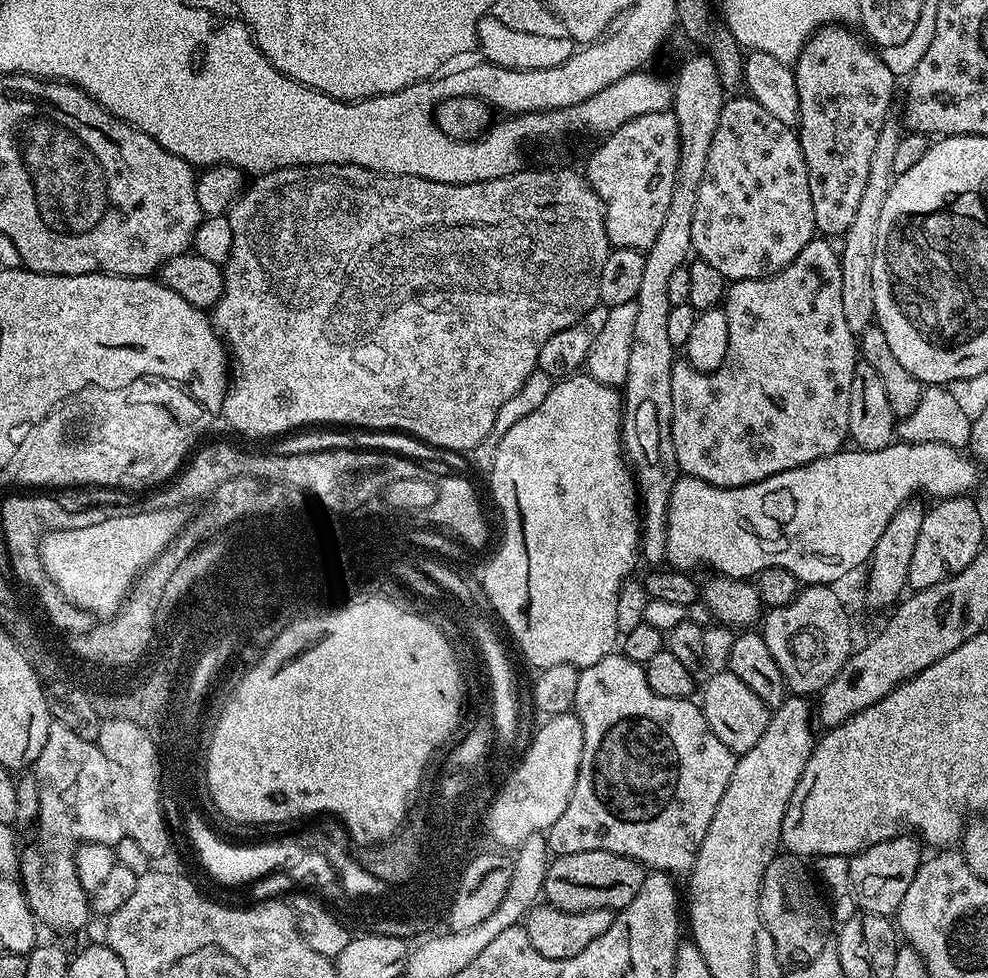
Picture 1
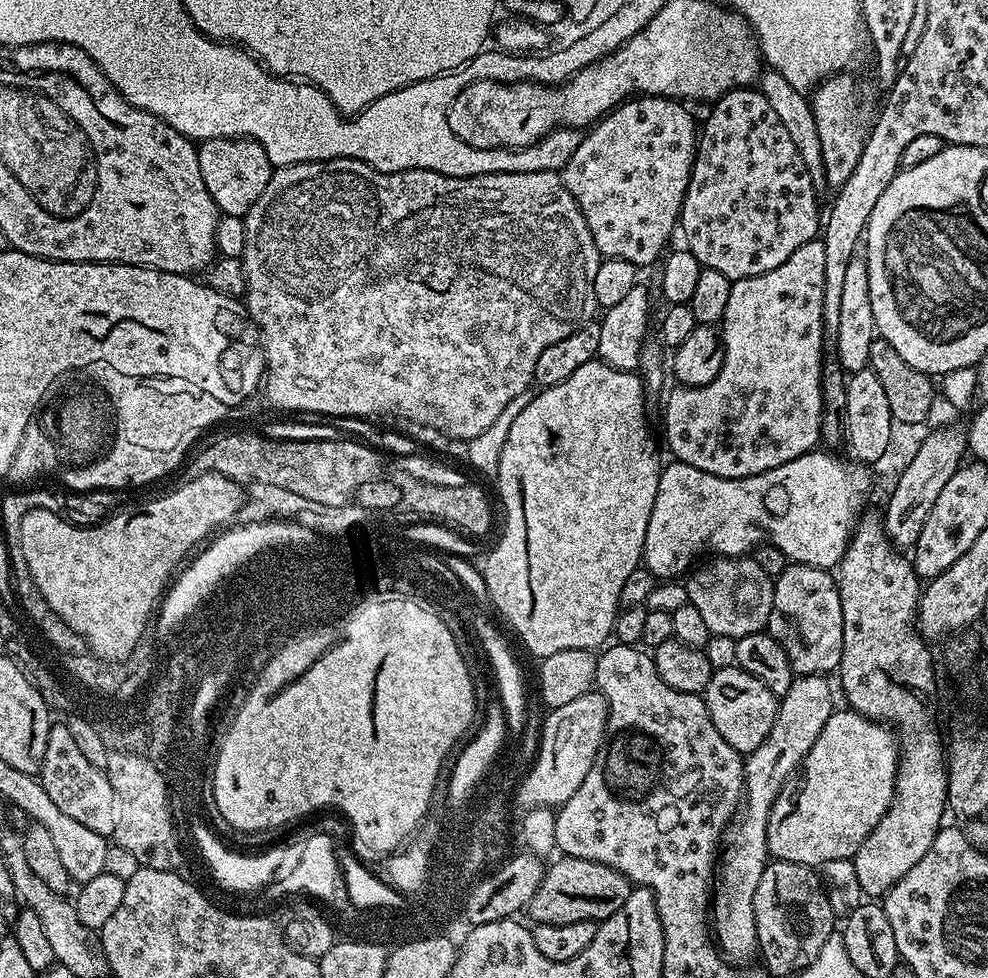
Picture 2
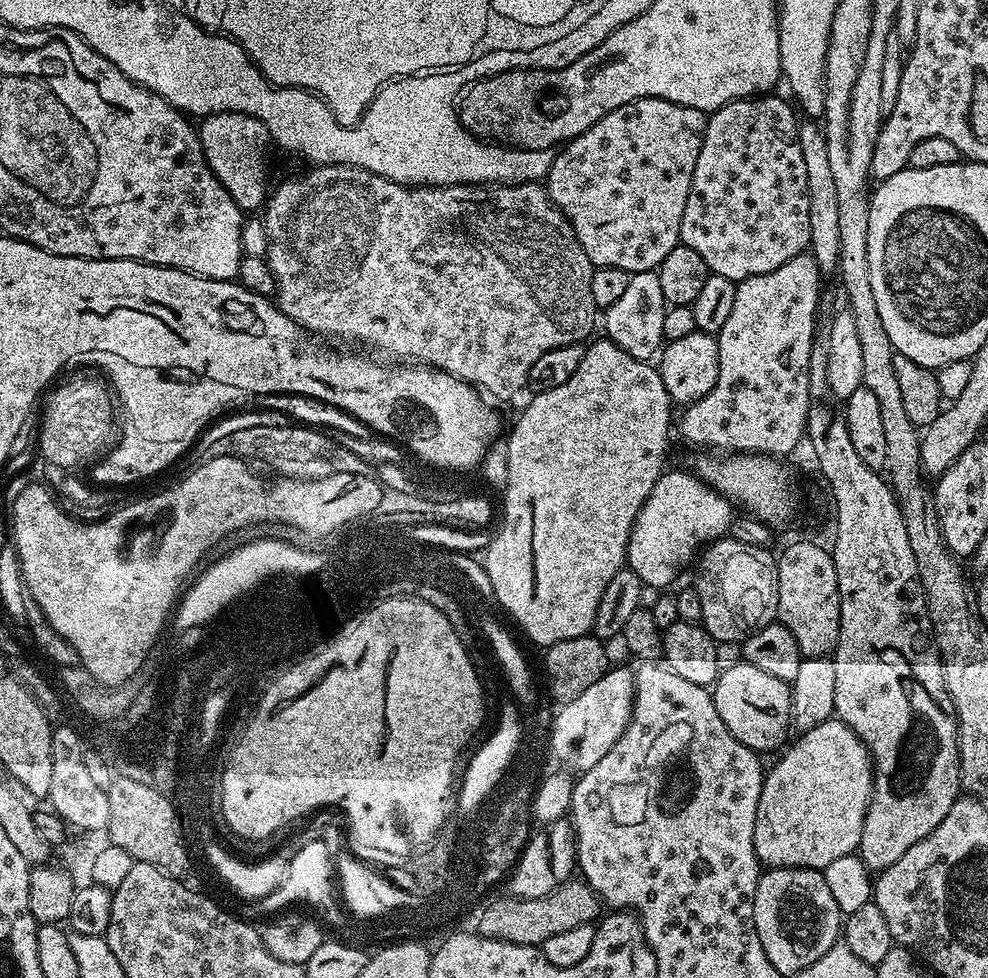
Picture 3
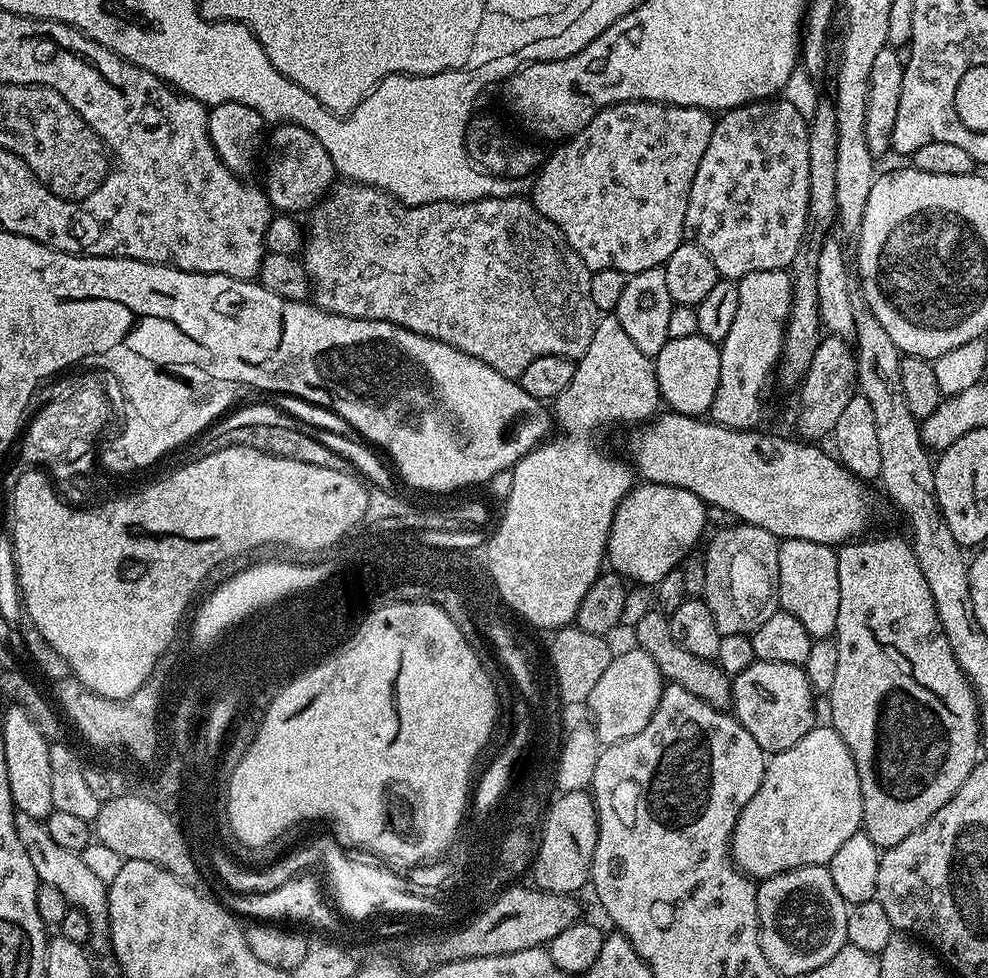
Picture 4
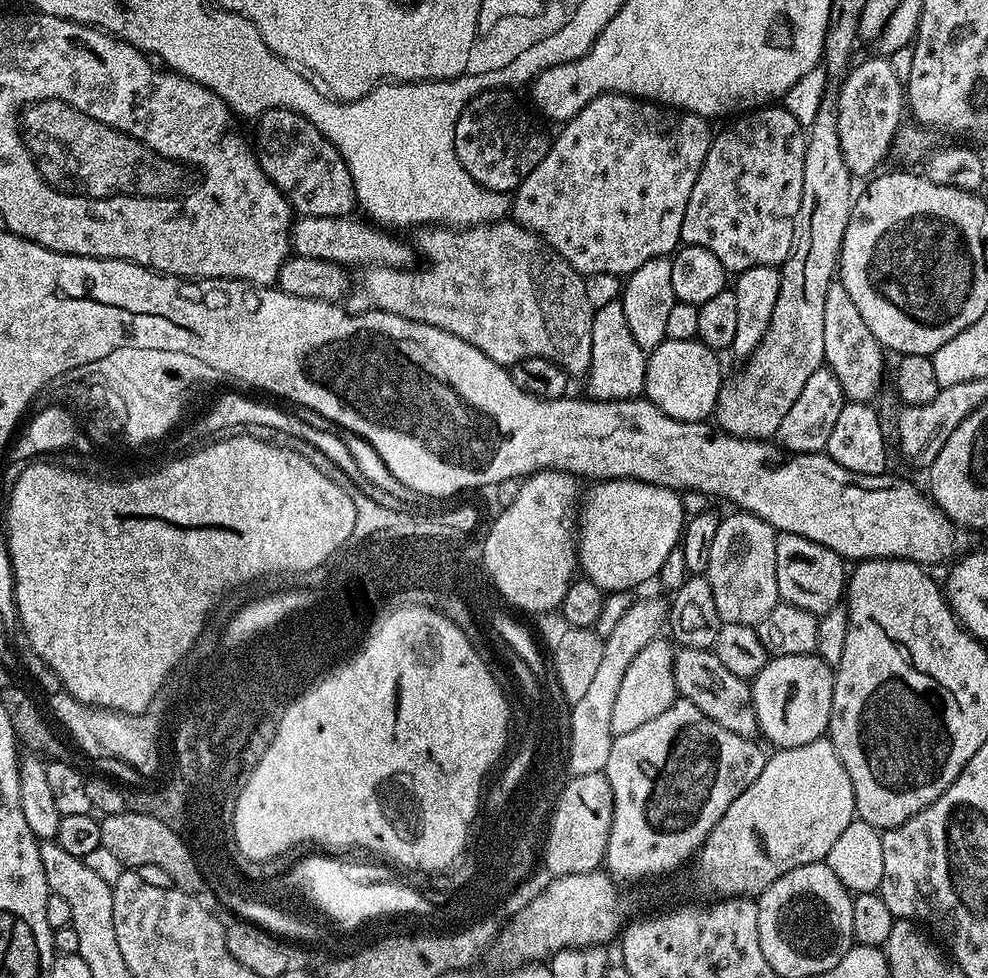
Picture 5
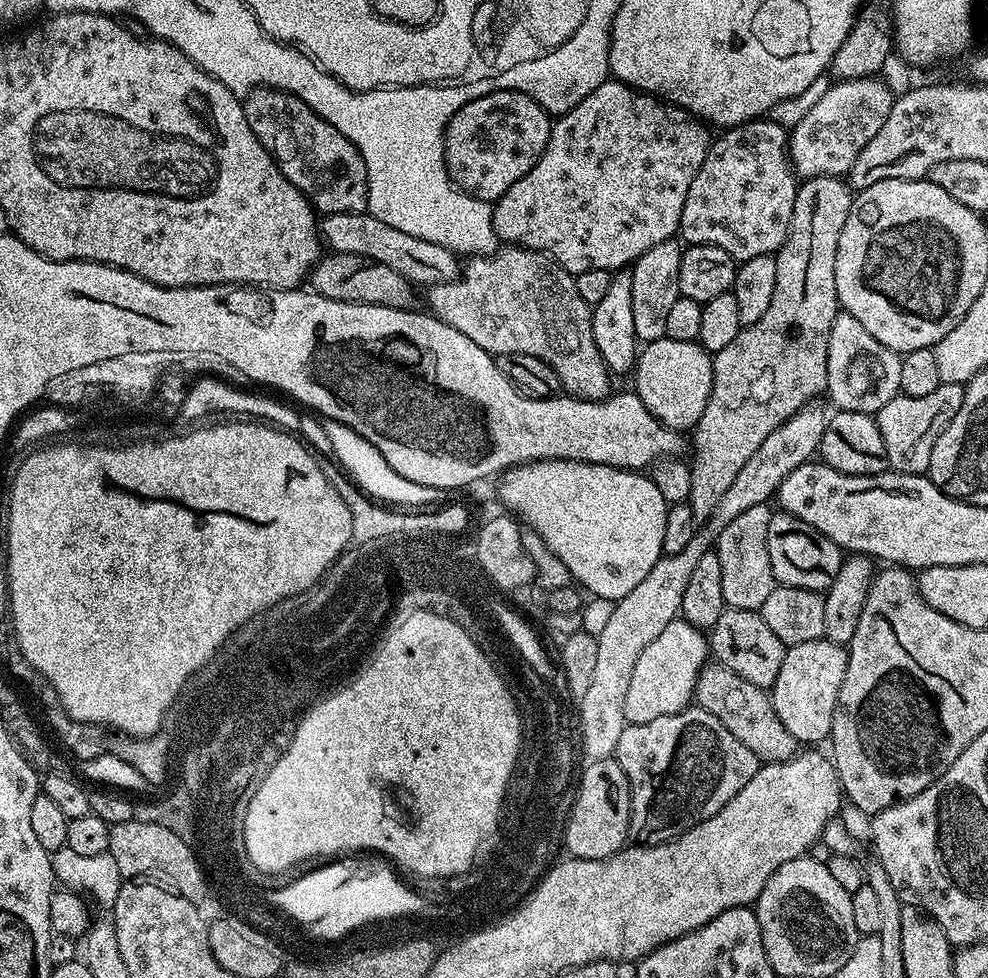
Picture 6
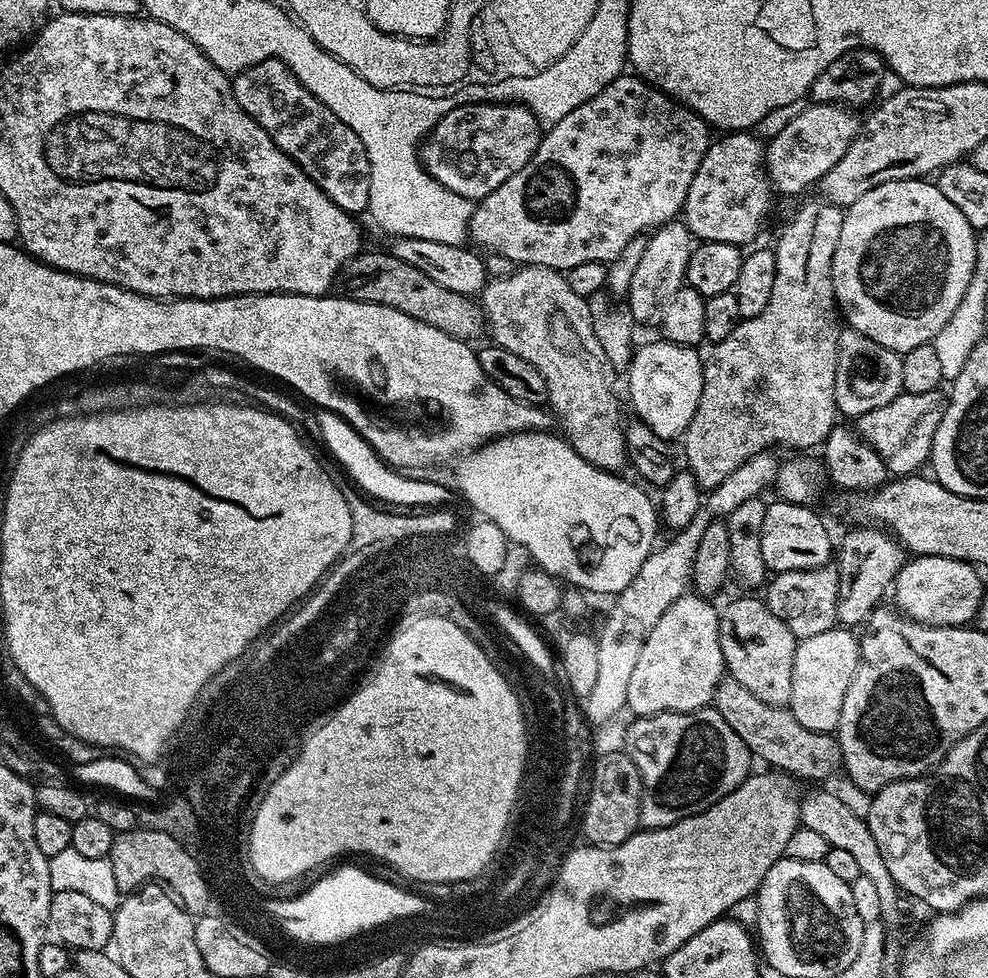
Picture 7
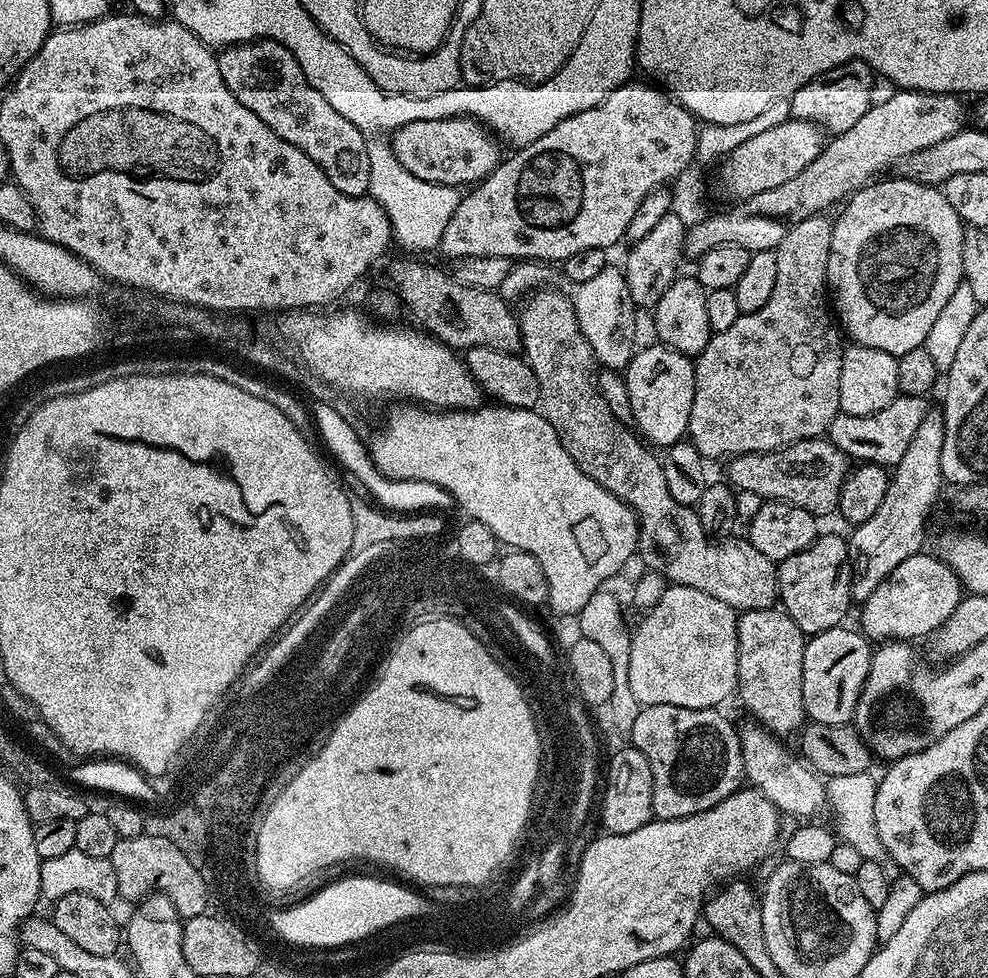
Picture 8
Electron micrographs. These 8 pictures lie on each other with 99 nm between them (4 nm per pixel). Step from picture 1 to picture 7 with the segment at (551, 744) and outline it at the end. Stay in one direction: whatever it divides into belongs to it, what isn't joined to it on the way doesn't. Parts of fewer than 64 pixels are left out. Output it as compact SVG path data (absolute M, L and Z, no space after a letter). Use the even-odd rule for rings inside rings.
M685 594L658 618L658 626L650 630L646 646L630 677L630 686L626 690L627 711L633 717L653 716L659 712L696 712L713 703L716 688L726 675L722 646L720 645L720 612L712 605L711 599L695 594Z

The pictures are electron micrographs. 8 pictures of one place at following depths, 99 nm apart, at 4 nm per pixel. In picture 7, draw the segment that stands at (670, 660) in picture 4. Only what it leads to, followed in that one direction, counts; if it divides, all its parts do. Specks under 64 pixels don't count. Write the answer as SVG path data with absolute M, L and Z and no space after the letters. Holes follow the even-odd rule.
M725 675L717 686L714 707L718 714L722 714L722 718L726 718L726 726L730 726L730 730L734 730L734 734L742 738L753 757L757 761L765 760L772 767L769 769L789 772L784 773L789 777L824 780L835 768L841 767L840 745L835 735L806 730L806 726L802 726L802 722L794 718L791 708L779 708L762 702L762 698L750 694L750 690L746 690L746 686L742 686L742 682L738 682L733 676Z

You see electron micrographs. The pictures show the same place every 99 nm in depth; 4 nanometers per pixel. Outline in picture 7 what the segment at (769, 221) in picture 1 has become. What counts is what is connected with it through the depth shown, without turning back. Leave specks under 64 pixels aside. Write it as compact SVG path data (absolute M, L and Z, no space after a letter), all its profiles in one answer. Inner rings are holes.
M745 130L743 132L728 132L721 140L713 139L708 145L706 154L702 158L702 162L698 166L698 174L694 174L694 182L690 182L690 190L686 194L686 202L682 209L682 221L697 237L695 238L700 242L726 242L727 244L734 244L737 246L745 246L744 244L751 245L756 235L764 228L764 223L768 220L768 215L772 212L772 196L774 197L774 189L772 181L768 178L766 171L766 148L762 143L761 137L753 134L751 131Z

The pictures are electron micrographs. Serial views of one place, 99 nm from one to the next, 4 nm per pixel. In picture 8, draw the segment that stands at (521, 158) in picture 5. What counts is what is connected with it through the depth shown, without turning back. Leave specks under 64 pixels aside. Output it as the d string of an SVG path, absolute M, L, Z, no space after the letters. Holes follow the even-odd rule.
M467 115L443 120L414 121L402 129L404 148L393 147L394 157L401 166L422 182L444 184L459 189L460 184L475 186L499 166L502 153L497 137L479 119L467 120Z

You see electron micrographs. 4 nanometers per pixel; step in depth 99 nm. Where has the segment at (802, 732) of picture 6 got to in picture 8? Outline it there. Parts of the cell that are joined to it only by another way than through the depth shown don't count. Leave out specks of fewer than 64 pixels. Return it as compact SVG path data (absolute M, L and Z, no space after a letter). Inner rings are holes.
M848 627L820 632L804 645L802 698L807 719L813 724L852 724L856 715L874 648L863 631Z

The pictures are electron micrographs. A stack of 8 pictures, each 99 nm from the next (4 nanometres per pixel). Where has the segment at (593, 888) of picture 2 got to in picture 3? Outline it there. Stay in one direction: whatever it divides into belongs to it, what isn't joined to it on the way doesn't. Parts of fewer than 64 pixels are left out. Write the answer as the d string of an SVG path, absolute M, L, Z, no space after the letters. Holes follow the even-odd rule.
M573 878L542 898L529 900L496 898L491 911L479 921L481 926L478 931L480 935L489 936L495 940L543 946L546 938L554 934L574 930L574 926L592 924L601 915L600 908L602 909L602 901L595 890L584 883L583 879Z

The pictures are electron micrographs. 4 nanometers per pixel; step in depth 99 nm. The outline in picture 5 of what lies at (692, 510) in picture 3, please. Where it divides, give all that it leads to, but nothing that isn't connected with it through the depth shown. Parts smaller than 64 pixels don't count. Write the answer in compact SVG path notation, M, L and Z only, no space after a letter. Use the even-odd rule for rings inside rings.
M601 480L593 483L592 488L583 493L582 503L578 508L578 568L587 579L592 580L598 587L603 589L605 593L612 592L627 592L635 590L639 584L644 584L647 580L655 581L659 577L662 570L662 562L666 562L666 554L670 554L670 550L674 550L681 543L684 535L684 525L686 523L686 515L683 510L683 502L681 500L681 493L671 488L659 488L653 484L646 482L638 482L637 480Z

